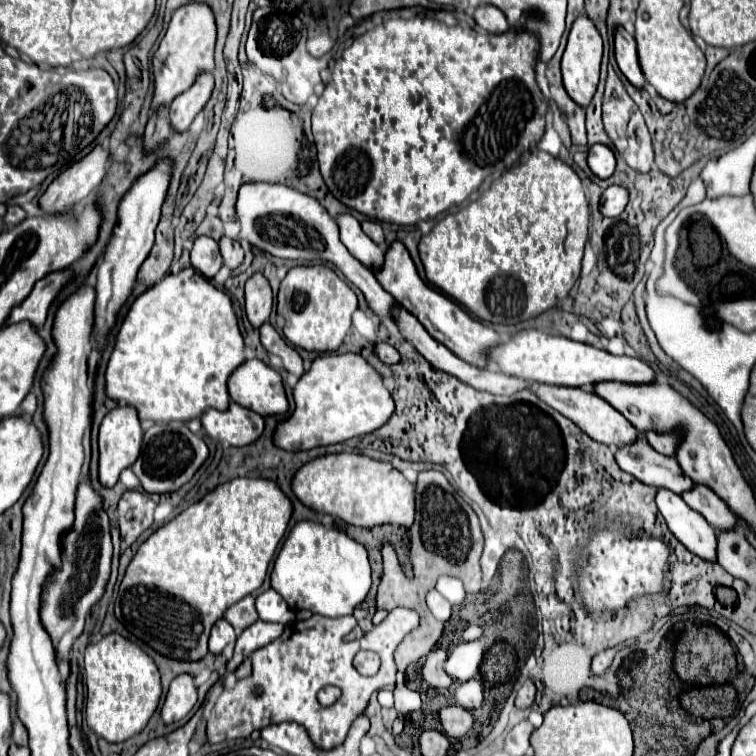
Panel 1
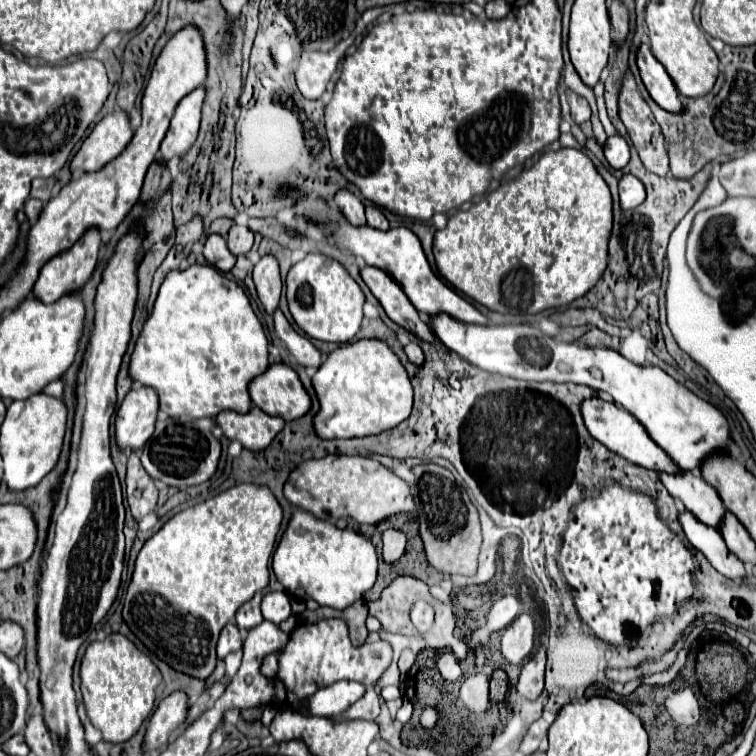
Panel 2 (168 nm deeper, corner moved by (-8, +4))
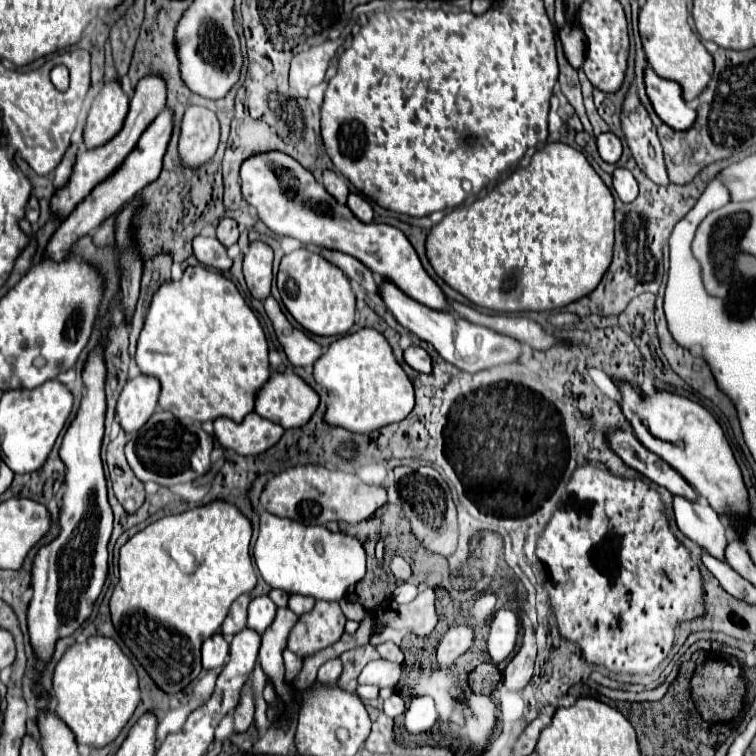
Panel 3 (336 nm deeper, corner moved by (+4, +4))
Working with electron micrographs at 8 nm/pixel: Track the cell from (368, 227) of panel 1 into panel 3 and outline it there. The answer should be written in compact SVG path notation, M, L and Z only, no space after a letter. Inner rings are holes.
M350 193L350 195L348 195L348 207L350 207L350 211L352 211L360 221L372 223L372 207L370 207L370 203L368 203L362 195Z

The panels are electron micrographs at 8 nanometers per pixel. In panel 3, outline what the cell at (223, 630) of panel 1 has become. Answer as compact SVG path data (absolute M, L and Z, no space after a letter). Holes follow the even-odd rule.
M220 633L212 635L208 641L202 643L202 667L216 669L222 667L228 657L228 643Z

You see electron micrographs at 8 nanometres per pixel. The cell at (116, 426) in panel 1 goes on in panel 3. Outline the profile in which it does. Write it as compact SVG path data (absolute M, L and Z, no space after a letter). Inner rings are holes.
M138 375L130 379L116 405L116 415L124 431L138 431L156 411L160 395L160 381L152 375Z

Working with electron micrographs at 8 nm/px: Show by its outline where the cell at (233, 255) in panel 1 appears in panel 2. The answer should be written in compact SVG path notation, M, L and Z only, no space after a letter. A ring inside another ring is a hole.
M234 225L226 237L228 241L228 249L232 255L246 255L250 249L252 249L252 243L254 243L254 233L248 229L248 227L240 227L240 225Z

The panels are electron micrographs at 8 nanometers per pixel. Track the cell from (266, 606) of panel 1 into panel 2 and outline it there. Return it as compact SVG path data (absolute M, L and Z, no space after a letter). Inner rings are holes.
M266 593L262 599L262 615L272 623L282 623L292 615L292 603L286 593Z

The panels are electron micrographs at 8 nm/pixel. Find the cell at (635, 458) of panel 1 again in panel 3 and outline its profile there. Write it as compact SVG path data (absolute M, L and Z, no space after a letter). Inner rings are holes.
M674 497L674 513L678 529L698 543L704 551L724 561L724 551L728 545L728 533L722 519L712 511L706 499L688 501L684 497Z

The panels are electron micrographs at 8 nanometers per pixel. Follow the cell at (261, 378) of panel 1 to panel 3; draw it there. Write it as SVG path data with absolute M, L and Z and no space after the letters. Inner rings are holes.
M274 373L268 379L268 383L264 383L264 387L260 389L254 411L264 419L282 425L284 429L292 429L292 427L304 427L318 409L318 405L320 395L302 377L298 377L296 373Z

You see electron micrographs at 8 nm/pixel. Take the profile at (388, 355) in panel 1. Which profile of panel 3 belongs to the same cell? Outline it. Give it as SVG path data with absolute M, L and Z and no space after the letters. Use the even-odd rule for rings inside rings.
M412 345L404 351L404 359L412 369L416 369L420 373L432 373L432 359L426 353L426 349Z

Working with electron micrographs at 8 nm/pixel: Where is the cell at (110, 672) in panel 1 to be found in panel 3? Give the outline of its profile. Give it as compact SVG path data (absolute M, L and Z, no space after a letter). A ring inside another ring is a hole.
M88 637L68 647L54 667L52 695L56 699L54 713L70 727L76 743L88 747L112 743L140 703L136 669L116 641L108 637Z

